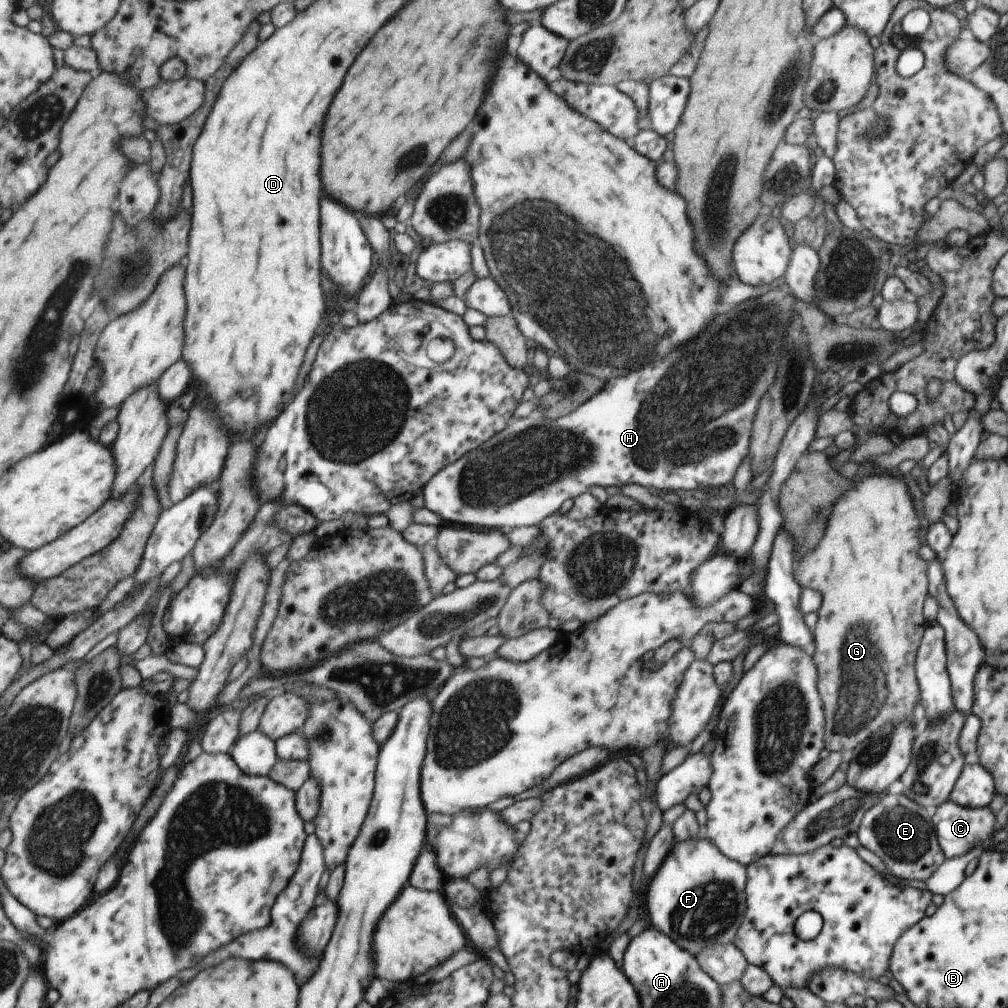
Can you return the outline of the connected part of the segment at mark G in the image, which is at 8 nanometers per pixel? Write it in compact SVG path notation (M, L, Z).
M868 474L864 477L862 482L846 492L842 498L836 498L824 528L824 536L820 538L820 542L812 548L812 552L808 552L806 556L797 558L793 562L794 578L798 582L801 589L812 589L820 592L822 602L820 608L817 610L818 620L813 632L814 650L813 659L816 661L816 666L819 668L819 692L822 694L824 700L824 708L827 712L827 731L824 732L827 740L827 748L830 752L842 752L853 750L858 747L863 740L868 739L868 736L878 732L884 724L900 724L904 720L908 720L908 716L912 714L916 702L920 700L920 690L918 690L918 654L920 640L923 640L923 635L926 634L924 630L924 612L923 607L926 606L928 597L928 578L926 578L926 562L918 556L918 548L922 547L920 540L918 540L918 518L912 506L912 500L908 496L906 490L906 482L900 480L905 477L890 478L892 475Z

